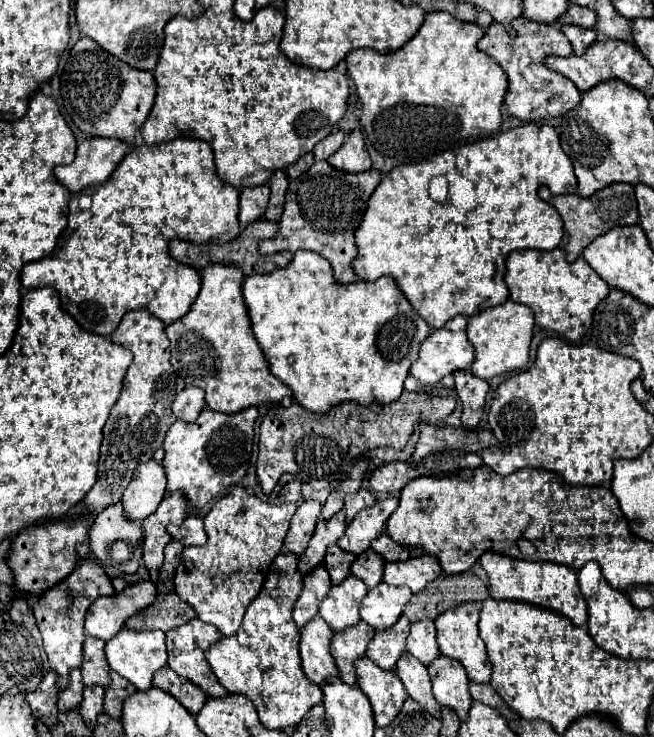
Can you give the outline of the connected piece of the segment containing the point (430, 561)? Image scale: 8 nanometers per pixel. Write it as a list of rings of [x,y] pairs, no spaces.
[[[415,556],[405,562],[387,562],[383,580],[389,586],[409,586],[411,592],[419,592],[433,578],[441,576],[441,566],[433,556]]]

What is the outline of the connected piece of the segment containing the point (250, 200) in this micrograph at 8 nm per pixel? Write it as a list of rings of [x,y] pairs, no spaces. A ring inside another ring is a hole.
[[[255,186],[255,188],[243,188],[241,190],[241,202],[239,202],[239,222],[241,228],[261,218],[267,210],[269,202],[269,186]]]

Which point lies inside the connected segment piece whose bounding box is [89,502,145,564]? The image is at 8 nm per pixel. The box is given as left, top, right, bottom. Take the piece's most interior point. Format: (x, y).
(111, 525)

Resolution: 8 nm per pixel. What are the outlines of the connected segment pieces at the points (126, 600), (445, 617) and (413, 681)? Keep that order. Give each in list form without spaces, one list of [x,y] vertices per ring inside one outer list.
[[[139,580],[123,592],[97,598],[85,616],[87,634],[105,642],[111,640],[123,628],[125,620],[149,606],[155,596],[157,586],[151,580]]]
[[[469,602],[469,604],[459,604],[455,608],[449,608],[435,618],[435,626],[437,626],[437,642],[439,642],[441,654],[459,660],[465,666],[469,680],[485,684],[491,678],[491,666],[487,660],[485,644],[483,644],[479,630],[477,630],[481,606],[483,606],[481,602]]]
[[[403,652],[395,664],[395,672],[401,678],[409,698],[413,698],[425,710],[429,710],[429,714],[439,718],[441,706],[437,704],[437,700],[431,694],[431,682],[427,676],[427,668],[417,658],[413,658],[409,652]]]

